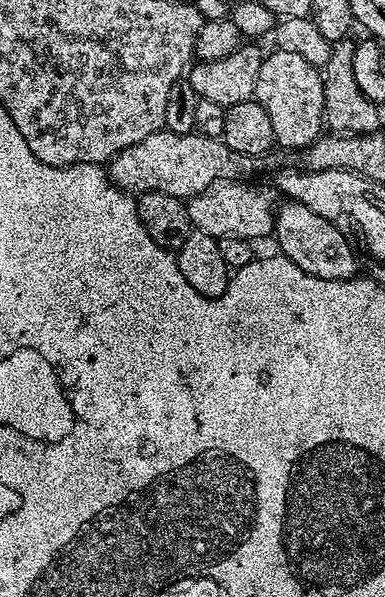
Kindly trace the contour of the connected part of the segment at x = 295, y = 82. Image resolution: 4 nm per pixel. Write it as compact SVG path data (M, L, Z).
M278 47L273 51L274 53L266 52L261 58L259 79L255 79L253 97L271 118L276 144L280 148L282 145L285 149L303 151L309 147L311 139L322 132L325 125L322 70L293 51Z

